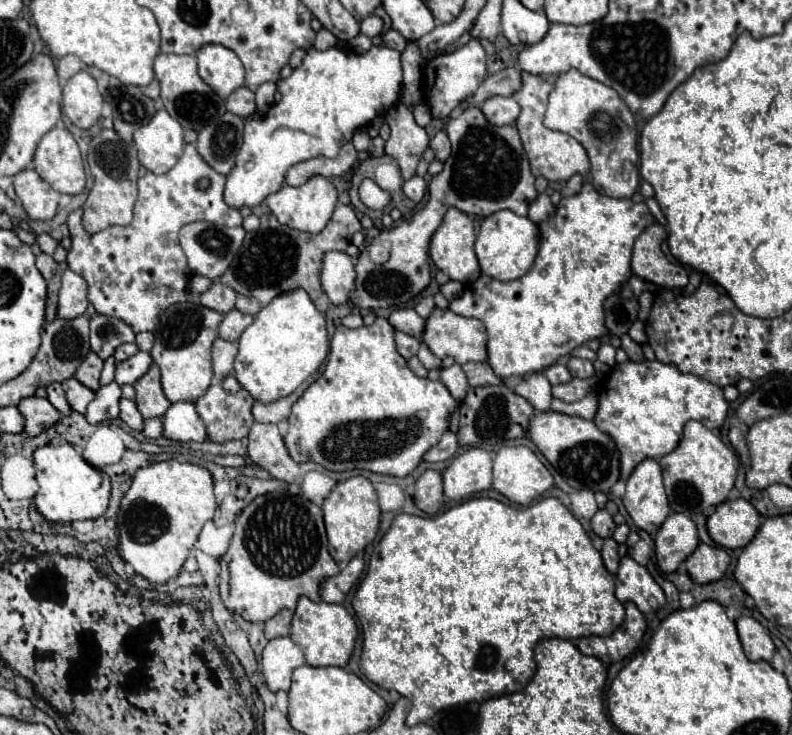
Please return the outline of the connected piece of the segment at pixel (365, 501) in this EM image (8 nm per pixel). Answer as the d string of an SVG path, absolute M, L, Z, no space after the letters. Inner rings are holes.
M356 475L346 481L340 481L334 487L334 491L328 495L328 499L324 501L322 511L324 511L328 541L334 547L330 551L332 551L332 557L336 563L350 561L360 551L364 551L366 545L370 545L374 541L378 523L380 523L380 507L378 507L378 499L376 499L376 489L372 487L372 483L366 477Z

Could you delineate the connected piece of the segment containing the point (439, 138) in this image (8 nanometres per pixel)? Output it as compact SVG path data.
M438 131L434 135L434 139L430 141L430 147L436 153L438 161L446 161L448 159L448 155L450 155L450 141L448 141L448 135L444 131Z

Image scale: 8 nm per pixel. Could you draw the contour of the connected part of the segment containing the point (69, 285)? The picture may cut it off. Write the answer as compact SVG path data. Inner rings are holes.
M70 269L62 273L62 289L60 289L60 301L58 301L58 315L64 319L76 319L80 317L88 307L86 297L88 285L86 279Z

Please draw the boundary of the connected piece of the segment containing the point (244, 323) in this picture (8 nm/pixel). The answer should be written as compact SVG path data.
M232 309L232 311L228 311L228 313L224 315L224 319L222 319L222 323L220 323L220 329L218 329L218 335L220 335L222 339L226 339L226 341L236 343L236 341L240 339L242 331L244 331L252 321L254 321L254 317L244 315L244 313L240 313L238 309Z

